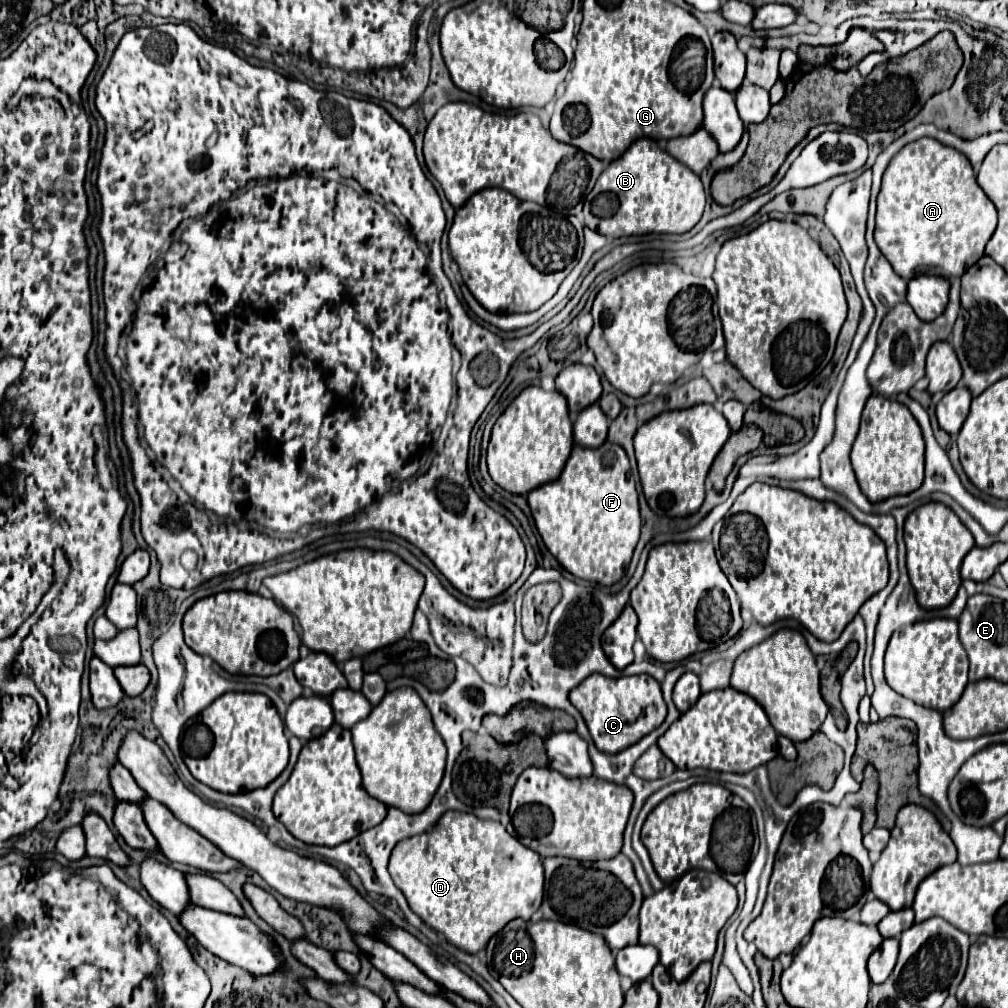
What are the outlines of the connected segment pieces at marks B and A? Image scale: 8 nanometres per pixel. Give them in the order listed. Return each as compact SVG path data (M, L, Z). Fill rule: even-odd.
M638 139L614 159L602 173L592 191L584 197L584 223L608 237L646 235L646 233L686 233L702 217L706 195L702 181L688 167L680 165L652 139Z
M922 137L900 149L888 165L882 177L882 189L878 193L874 239L902 279L910 281L916 275L938 275L944 279L962 277L964 271L984 255L984 247L994 229L996 207L976 183L972 165L960 151L936 143L936 139Z

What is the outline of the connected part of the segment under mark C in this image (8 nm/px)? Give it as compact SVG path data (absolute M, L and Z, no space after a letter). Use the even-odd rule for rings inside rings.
M594 673L586 677L574 691L570 691L572 705L582 713L592 741L602 753L620 753L640 741L644 735L662 725L666 717L666 703L662 699L660 683L650 675L632 677L604 677Z

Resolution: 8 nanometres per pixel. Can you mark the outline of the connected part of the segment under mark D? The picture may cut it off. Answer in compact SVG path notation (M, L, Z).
M448 811L432 831L400 841L390 855L390 875L394 885L404 893L410 909L426 925L444 933L452 945L468 953L484 949L490 937L512 919L520 917L528 921L544 897L544 867L540 855L518 843L502 823L478 819L472 813Z

